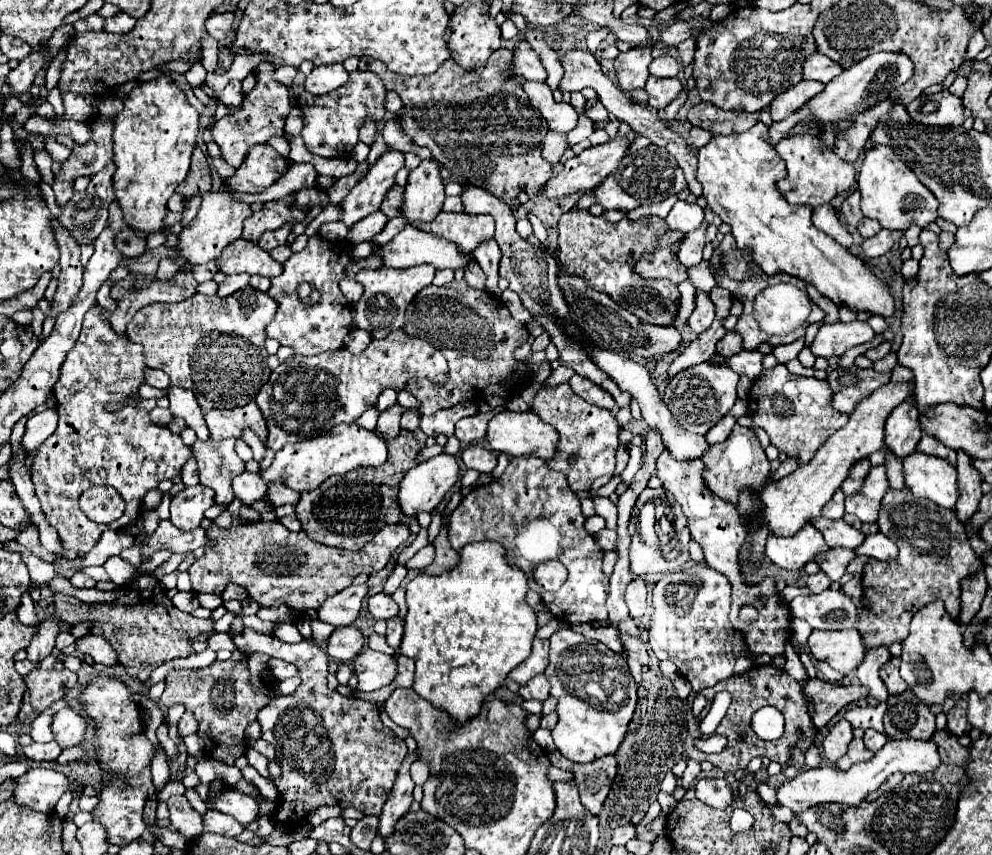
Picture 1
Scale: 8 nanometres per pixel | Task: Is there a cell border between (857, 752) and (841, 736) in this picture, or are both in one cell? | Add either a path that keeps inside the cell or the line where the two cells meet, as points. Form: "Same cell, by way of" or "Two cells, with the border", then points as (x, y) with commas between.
Two cells, with the border (834, 763), (838, 761), (840, 757), (844, 757), (844, 755), (848, 752), (848, 747), (850, 746), (850, 743), (852, 742), (853, 738)

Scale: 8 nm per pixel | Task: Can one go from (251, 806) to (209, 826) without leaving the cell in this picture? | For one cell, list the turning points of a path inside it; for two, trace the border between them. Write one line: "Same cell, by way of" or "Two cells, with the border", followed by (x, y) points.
Two cells, with the border (213, 806), (218, 811), (221, 811), (222, 813), (226, 813), (226, 815), (234, 817), (234, 819), (236, 819), (236, 821), (239, 821), (245, 828)

